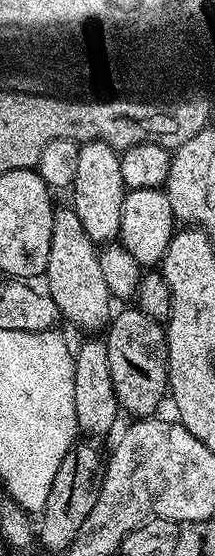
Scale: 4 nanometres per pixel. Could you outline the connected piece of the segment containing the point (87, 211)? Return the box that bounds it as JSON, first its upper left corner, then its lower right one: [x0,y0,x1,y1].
[72,141,128,243]

